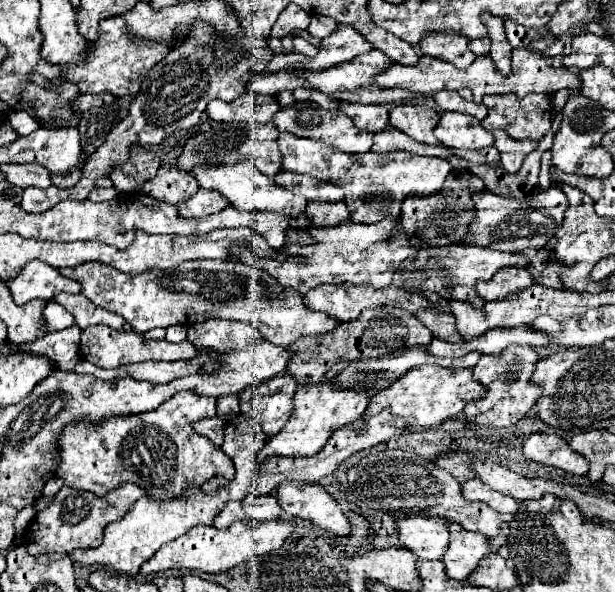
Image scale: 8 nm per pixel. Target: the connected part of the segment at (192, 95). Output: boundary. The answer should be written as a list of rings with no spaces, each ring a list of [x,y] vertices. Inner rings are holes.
[[[198,25],[196,31],[188,39],[182,41],[182,45],[174,47],[168,57],[164,57],[158,65],[154,65],[150,69],[150,73],[142,81],[142,87],[140,87],[136,99],[130,105],[128,117],[118,121],[110,129],[110,133],[106,135],[106,141],[96,149],[96,155],[92,155],[86,161],[80,181],[70,189],[56,189],[54,185],[50,185],[48,189],[26,187],[24,195],[22,195],[22,203],[20,203],[22,209],[28,213],[42,213],[64,199],[76,199],[76,201],[88,199],[90,191],[96,187],[96,179],[110,175],[110,171],[114,167],[126,163],[126,159],[130,157],[132,145],[136,145],[136,143],[142,147],[160,145],[170,135],[174,135],[178,131],[188,131],[194,125],[198,125],[200,115],[204,113],[208,101],[212,101],[212,99],[234,101],[242,93],[246,93],[248,85],[252,81],[252,75],[264,71],[264,65],[258,63],[254,57],[242,59],[240,65],[236,63],[236,67],[220,65],[210,51],[210,41],[214,41],[210,25]]]

